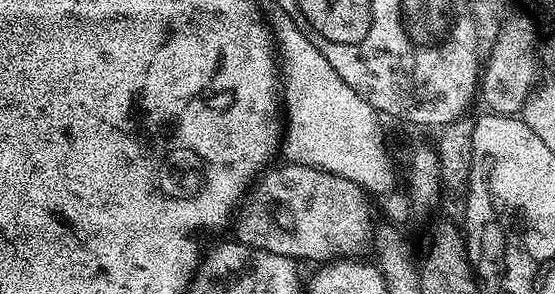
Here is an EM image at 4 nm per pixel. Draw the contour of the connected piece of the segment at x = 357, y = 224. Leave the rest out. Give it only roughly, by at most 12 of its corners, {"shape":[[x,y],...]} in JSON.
{"shape":[[290,162],[254,180],[234,238],[281,257],[366,256],[368,192]]}

